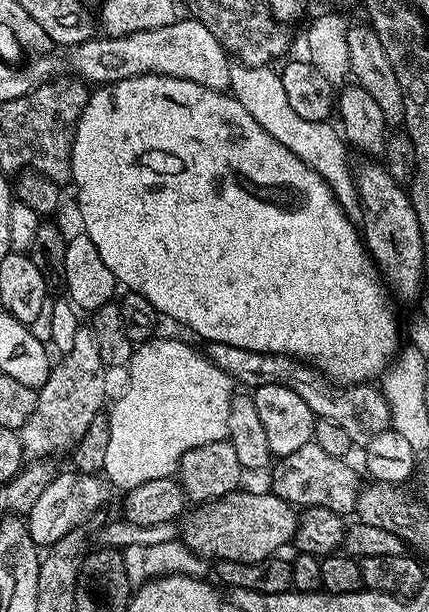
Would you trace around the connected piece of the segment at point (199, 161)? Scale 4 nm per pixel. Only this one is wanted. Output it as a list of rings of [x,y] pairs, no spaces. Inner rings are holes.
[[[161,73],[109,81],[93,88],[72,134],[70,181],[76,184],[76,201],[80,204],[80,221],[84,224],[83,236],[98,247],[98,255],[102,255],[106,267],[114,271],[117,282],[125,290],[150,299],[157,313],[185,325],[190,332],[201,337],[201,342],[226,343],[251,353],[283,353],[315,365],[329,381],[338,385],[375,382],[396,360],[402,341],[398,337],[396,313],[392,310],[393,298],[376,262],[362,244],[361,230],[352,226],[355,225],[353,218],[341,209],[323,177],[302,163],[298,155],[282,147],[274,135],[268,135],[231,92],[202,87],[190,83],[190,79]]]

